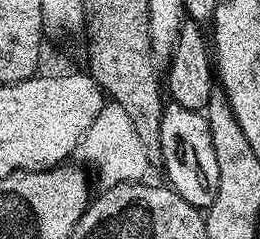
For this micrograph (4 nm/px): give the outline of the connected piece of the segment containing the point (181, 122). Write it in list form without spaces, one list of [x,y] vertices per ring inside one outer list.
[[[170,101],[162,108],[160,121],[161,166],[166,167],[165,182],[188,205],[209,209],[216,201],[216,189],[220,185],[220,169],[216,166],[216,149],[212,149],[212,133],[202,111],[184,109],[184,105]]]

